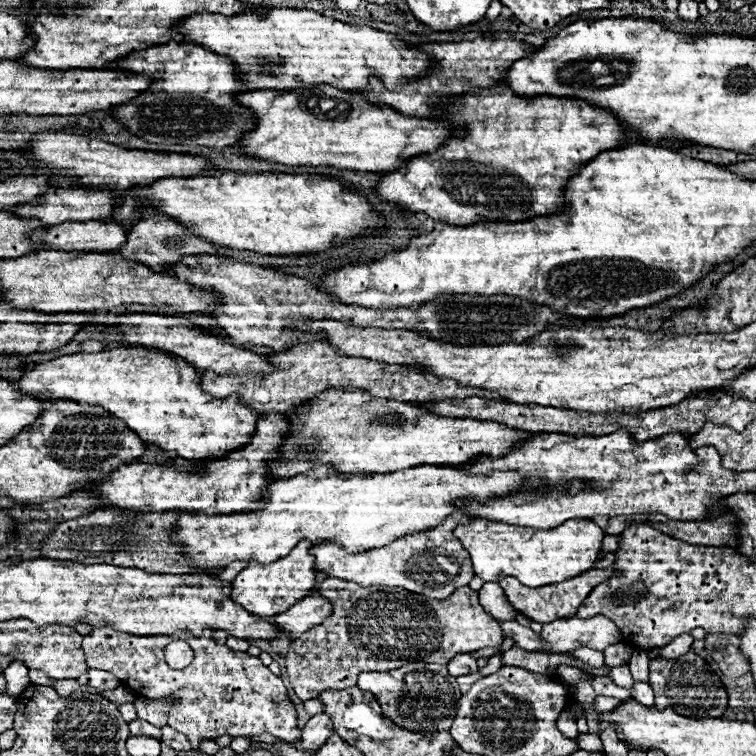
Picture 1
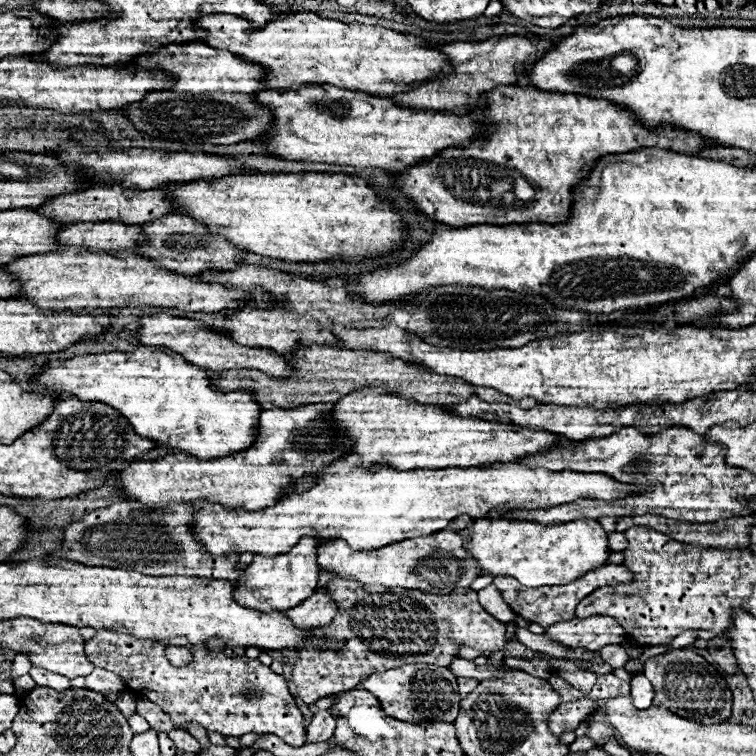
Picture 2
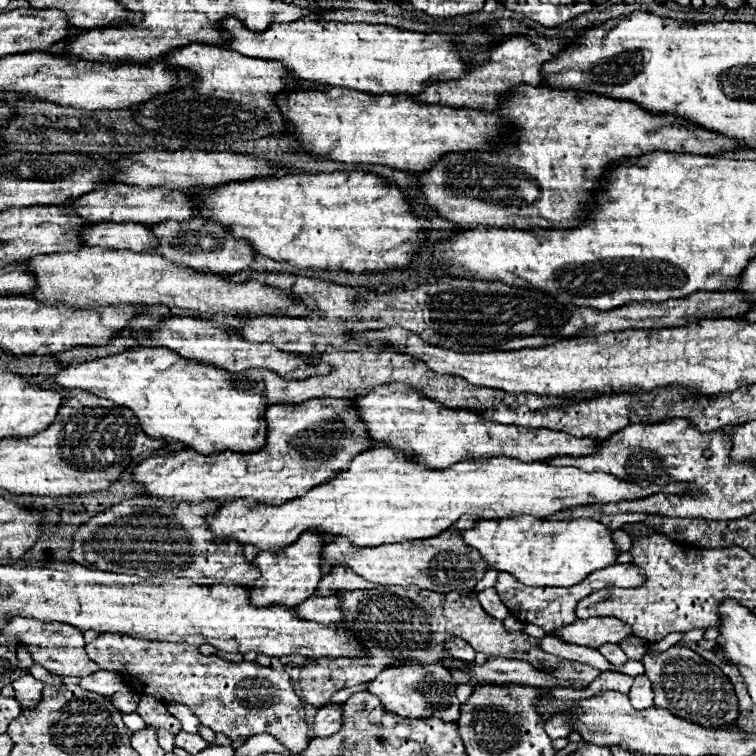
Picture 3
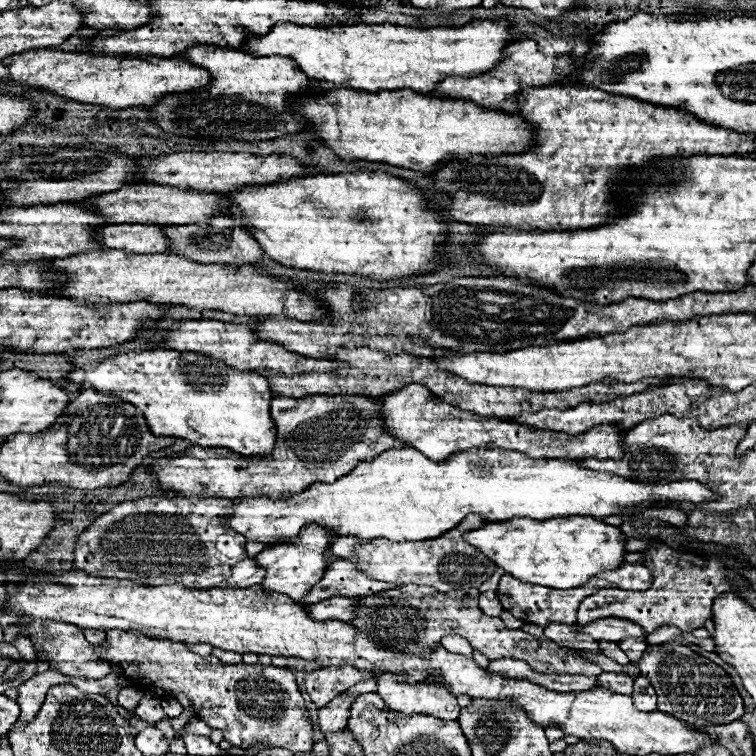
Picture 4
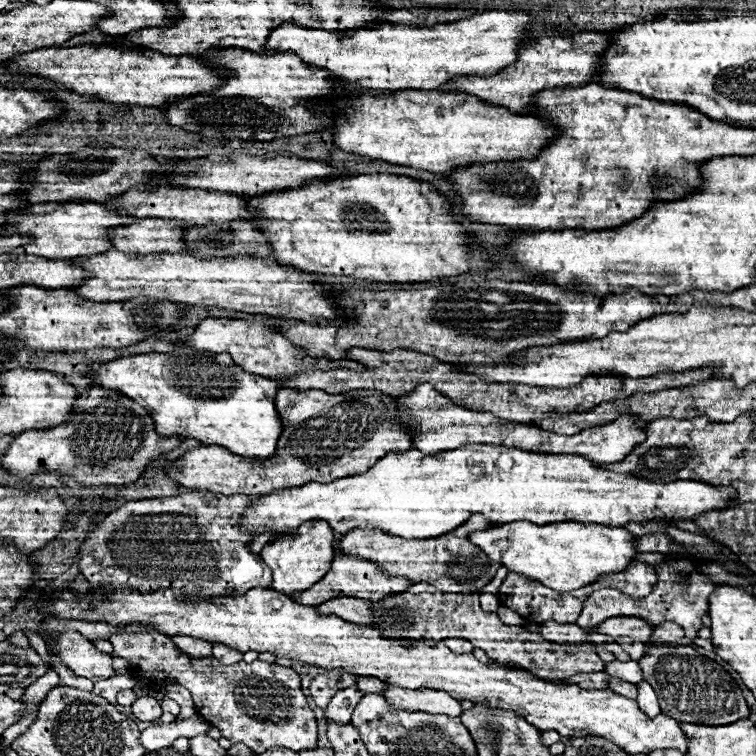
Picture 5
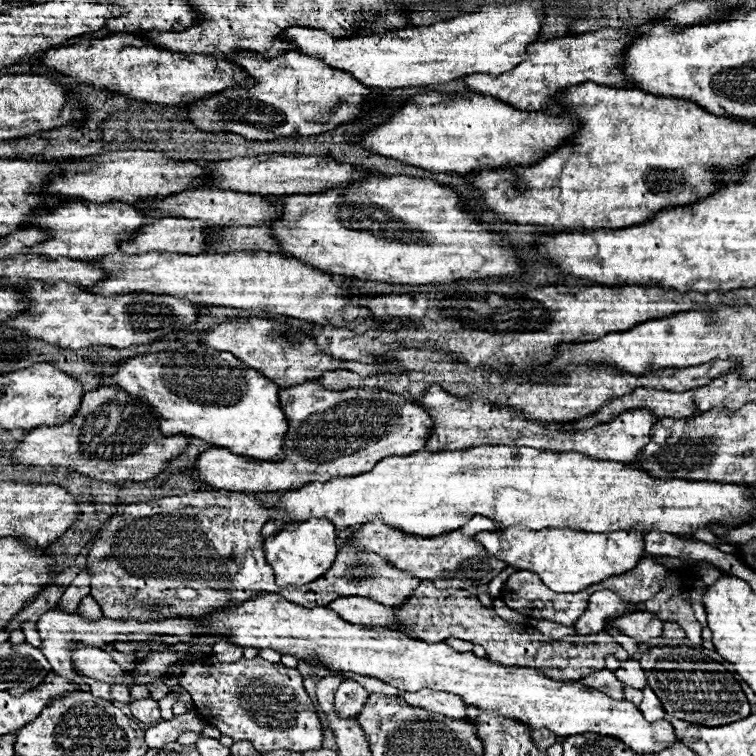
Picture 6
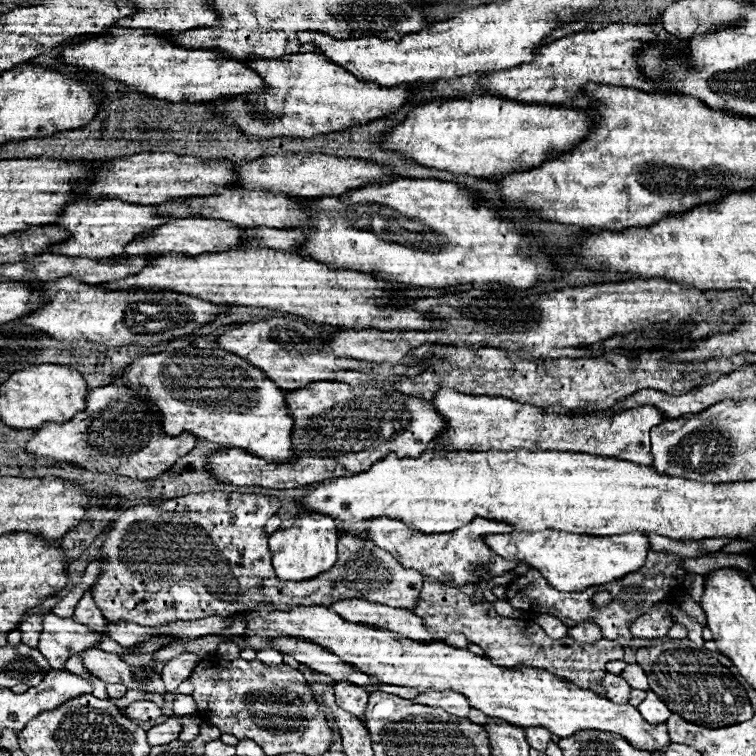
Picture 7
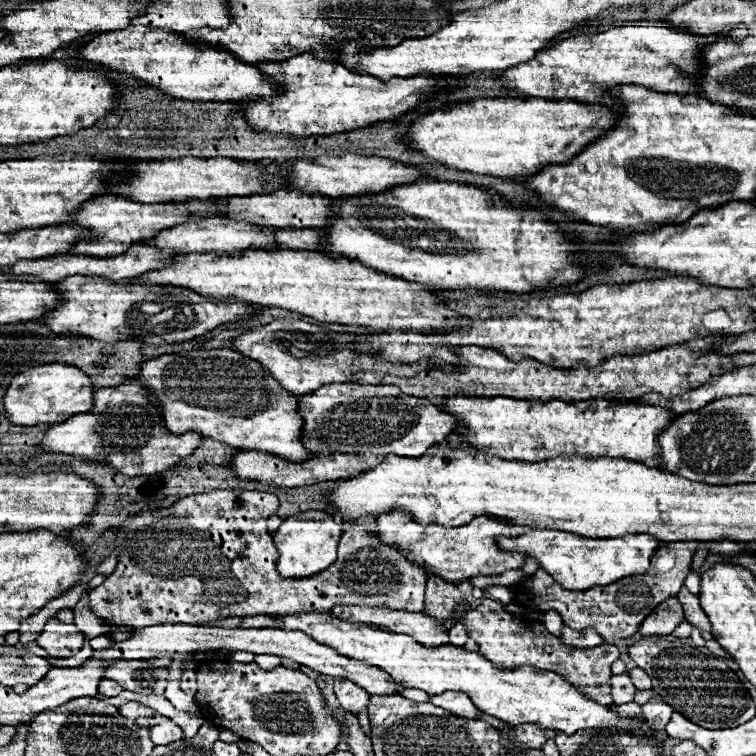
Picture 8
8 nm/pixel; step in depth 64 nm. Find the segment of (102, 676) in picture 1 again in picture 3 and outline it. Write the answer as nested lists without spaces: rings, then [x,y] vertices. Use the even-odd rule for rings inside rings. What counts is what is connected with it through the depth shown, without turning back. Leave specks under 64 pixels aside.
[[[101,670],[80,678],[78,686],[88,692],[98,692],[100,696],[112,696],[124,686],[124,680],[117,672]]]

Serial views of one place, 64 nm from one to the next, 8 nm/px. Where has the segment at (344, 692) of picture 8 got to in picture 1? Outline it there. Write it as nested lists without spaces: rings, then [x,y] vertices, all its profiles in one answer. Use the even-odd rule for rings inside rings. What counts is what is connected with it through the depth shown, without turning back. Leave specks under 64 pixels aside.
[[[316,714],[302,728],[302,740],[298,744],[292,744],[292,746],[302,748],[302,750],[314,750],[314,748],[322,746],[330,738],[330,732],[334,732],[330,716]]]

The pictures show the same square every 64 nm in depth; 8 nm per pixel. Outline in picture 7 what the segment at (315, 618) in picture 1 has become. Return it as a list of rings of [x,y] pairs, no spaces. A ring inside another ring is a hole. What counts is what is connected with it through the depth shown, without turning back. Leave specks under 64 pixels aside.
[[[342,600],[342,602],[334,602],[332,610],[338,612],[344,620],[350,620],[356,624],[372,624],[378,628],[394,630],[402,636],[410,636],[412,640],[434,642],[424,620],[404,608],[390,608],[390,606],[372,604],[366,600]]]

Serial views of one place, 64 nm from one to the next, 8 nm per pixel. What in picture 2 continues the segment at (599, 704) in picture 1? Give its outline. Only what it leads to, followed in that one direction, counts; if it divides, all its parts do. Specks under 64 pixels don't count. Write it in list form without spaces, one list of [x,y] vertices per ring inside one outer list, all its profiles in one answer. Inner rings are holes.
[[[578,700],[562,704],[562,708],[558,708],[558,712],[554,712],[554,716],[550,718],[550,732],[554,732],[554,736],[562,736],[564,732],[576,730],[578,724],[596,710],[596,706],[598,700]]]

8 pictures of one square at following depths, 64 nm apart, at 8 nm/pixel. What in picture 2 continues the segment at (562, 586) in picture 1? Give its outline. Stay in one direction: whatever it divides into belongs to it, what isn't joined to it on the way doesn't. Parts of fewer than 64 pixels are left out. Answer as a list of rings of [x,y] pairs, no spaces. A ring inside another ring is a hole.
[[[606,564],[600,566],[592,572],[588,572],[586,576],[582,576],[580,580],[566,584],[566,586],[542,586],[542,588],[526,588],[522,584],[518,584],[518,580],[510,578],[510,576],[496,576],[494,578],[494,586],[500,590],[502,598],[506,600],[506,604],[524,620],[540,624],[542,628],[550,628],[552,624],[558,624],[560,620],[572,620],[574,618],[574,608],[576,604],[586,598],[590,592],[594,592],[596,588],[602,586],[610,586],[610,584],[628,584],[634,580],[634,574],[624,566],[624,564]]]

